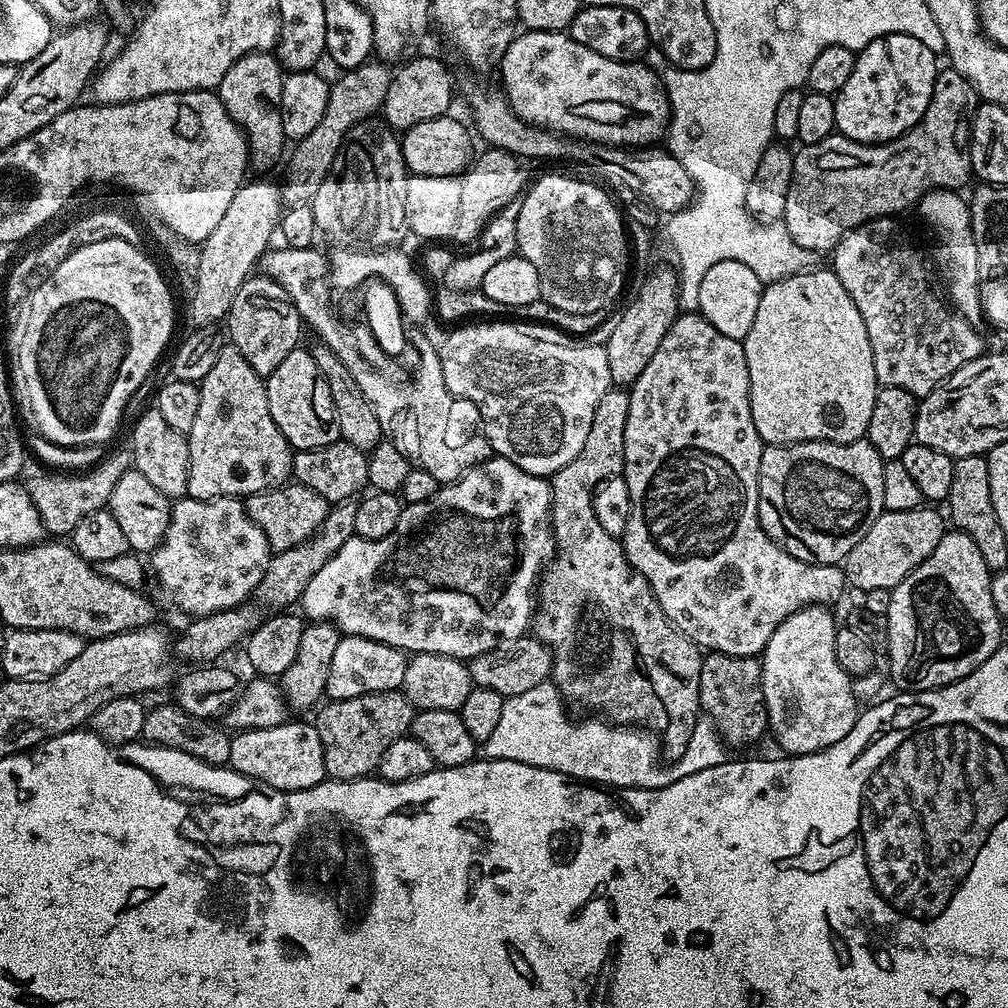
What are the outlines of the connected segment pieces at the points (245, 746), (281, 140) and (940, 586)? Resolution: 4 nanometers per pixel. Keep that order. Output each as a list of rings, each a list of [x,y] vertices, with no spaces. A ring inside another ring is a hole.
[[[315,723],[294,724],[279,724],[262,730],[236,732],[230,742],[230,758],[227,767],[233,768],[238,774],[246,774],[257,784],[274,786],[274,790],[282,790],[283,792],[306,790],[318,786],[326,778],[326,762],[322,758],[322,738],[318,738]]]
[[[251,52],[238,58],[238,62],[226,70],[226,78],[222,78],[220,83],[219,98],[226,106],[230,118],[248,139],[248,155],[253,169],[270,167],[286,145],[280,109],[285,75],[285,69],[272,52]]]
[[[948,530],[938,542],[938,546],[934,546],[934,554],[930,554],[930,558],[926,558],[926,562],[922,562],[906,578],[902,578],[902,582],[896,588],[891,589],[892,601],[886,617],[886,623],[888,623],[888,668],[892,671],[892,680],[897,684],[895,687],[899,691],[927,694],[932,688],[945,688],[947,684],[958,682],[974,670],[978,670],[978,666],[982,666],[982,662],[986,662],[986,658],[994,655],[1002,643],[1002,637],[1000,637],[1002,618],[994,610],[994,601],[990,599],[991,581],[992,573],[988,571],[986,562],[982,562],[982,554],[979,552],[978,546],[974,546],[974,538],[970,538],[959,530]]]

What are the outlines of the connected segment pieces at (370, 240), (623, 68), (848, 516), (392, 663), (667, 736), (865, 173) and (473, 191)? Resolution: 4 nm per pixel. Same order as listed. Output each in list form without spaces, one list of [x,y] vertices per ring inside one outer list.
[[[383,122],[356,124],[346,134],[326,182],[318,186],[318,194],[312,199],[314,222],[321,237],[329,236],[344,250],[383,250],[399,245],[400,231],[406,228],[406,182],[409,171],[404,164],[402,140]]]
[[[521,31],[512,39],[498,65],[504,75],[502,91],[510,106],[528,124],[537,124],[561,136],[587,140],[589,144],[614,144],[625,148],[652,146],[668,131],[668,118],[672,115],[663,79],[644,62],[615,60],[602,54],[594,54],[586,46],[574,42],[567,31]]]
[[[867,438],[855,440],[849,444],[835,444],[829,440],[807,440],[801,444],[767,445],[760,463],[758,518],[762,530],[766,530],[766,534],[779,548],[785,548],[791,556],[798,558],[802,562],[839,565],[850,554],[850,550],[854,550],[854,546],[858,546],[858,542],[862,542],[866,530],[870,530],[870,526],[874,526],[874,522],[885,512],[884,503],[882,502],[882,470],[884,469],[884,462],[885,460],[880,457],[878,450],[874,450],[874,446]]]
[[[341,635],[334,659],[330,662],[330,675],[326,678],[324,696],[328,700],[358,698],[362,694],[394,692],[403,685],[409,657],[394,646],[374,642],[361,636]]]
[[[613,386],[602,394],[602,399],[598,402],[598,407],[594,409],[594,426],[590,426],[590,434],[586,434],[586,446],[574,458],[574,462],[566,462],[562,470],[558,470],[550,477],[552,485],[552,537],[556,539],[556,553],[554,559],[549,563],[542,579],[538,584],[538,611],[532,621],[531,631],[535,639],[546,647],[552,649],[552,675],[551,683],[556,685],[560,695],[565,701],[572,702],[577,700],[584,708],[593,708],[593,713],[607,714],[613,721],[629,726],[643,726],[649,732],[657,733],[662,741],[662,752],[665,757],[669,756],[669,761],[675,762],[679,756],[684,754],[688,748],[688,743],[692,737],[692,731],[700,712],[700,675],[702,674],[702,650],[694,643],[689,636],[682,634],[675,626],[668,621],[662,606],[658,606],[658,598],[650,586],[650,582],[626,558],[624,545],[619,539],[606,530],[602,530],[602,525],[598,518],[594,518],[594,506],[592,505],[592,493],[603,480],[609,480],[611,476],[621,475],[624,471],[624,435],[626,434],[626,414],[630,414],[630,398],[628,392],[623,387]]]
[[[955,68],[937,71],[934,90],[926,106],[926,114],[909,132],[897,140],[884,144],[863,144],[839,134],[827,136],[817,144],[806,144],[794,156],[794,170],[790,190],[786,194],[786,210],[782,217],[784,228],[808,252],[813,254],[831,253],[840,239],[859,224],[877,220],[879,216],[895,217],[903,208],[919,205],[927,192],[934,188],[963,189],[968,179],[973,179],[972,159],[968,153],[972,115],[978,107],[976,88],[972,81],[958,74]]]
[[[491,146],[473,159],[470,167],[460,176],[462,191],[458,205],[458,222],[454,222],[454,230],[450,237],[451,243],[468,244],[476,240],[484,232],[484,227],[511,202],[525,191],[524,168],[521,157],[515,156],[501,148]]]

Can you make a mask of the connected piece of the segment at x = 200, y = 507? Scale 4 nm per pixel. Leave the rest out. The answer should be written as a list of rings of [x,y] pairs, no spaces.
[[[180,498],[173,503],[164,541],[150,553],[150,576],[156,579],[156,588],[166,603],[185,612],[188,618],[208,616],[245,603],[262,582],[273,555],[266,534],[244,509],[243,499]]]

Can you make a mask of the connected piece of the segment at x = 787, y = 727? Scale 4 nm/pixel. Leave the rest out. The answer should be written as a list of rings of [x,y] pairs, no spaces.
[[[813,606],[790,614],[790,618],[774,630],[774,638],[770,638],[762,653],[760,677],[770,736],[780,743],[781,753],[789,756],[821,752],[823,748],[834,746],[834,742],[842,742],[842,738],[850,734],[858,715],[858,701],[852,689],[853,677],[838,666],[838,657],[834,654],[838,621],[828,611],[827,607]]]

